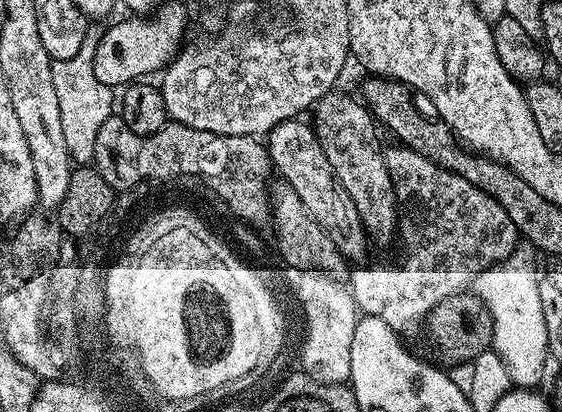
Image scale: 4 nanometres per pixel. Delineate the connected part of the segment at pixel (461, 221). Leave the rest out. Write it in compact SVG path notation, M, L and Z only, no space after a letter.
M393 146L385 149L386 165L388 166L388 174L394 183L394 193L398 199L398 211L400 213L398 218L398 230L396 233L397 239L402 239L402 261L399 264L370 264L367 268L358 268L351 274L348 279L348 287L354 304L358 308L359 313L363 316L375 316L381 318L382 321L388 322L388 326L392 326L392 330L399 334L405 332L414 332L423 327L426 323L426 316L435 308L440 302L444 302L444 298L455 296L461 292L467 291L473 285L474 280L486 268L491 268L492 265L497 264L500 260L507 260L514 251L519 247L520 237L516 226L512 222L512 218L508 218L508 214L504 214L504 206L500 206L500 202L496 202L488 194L484 194L484 190L480 190L476 186L472 186L472 182L468 182L464 178L460 178L454 172L449 172L448 169L443 168L441 164L430 159L429 156L422 156L418 152L413 152L412 149L405 146Z

